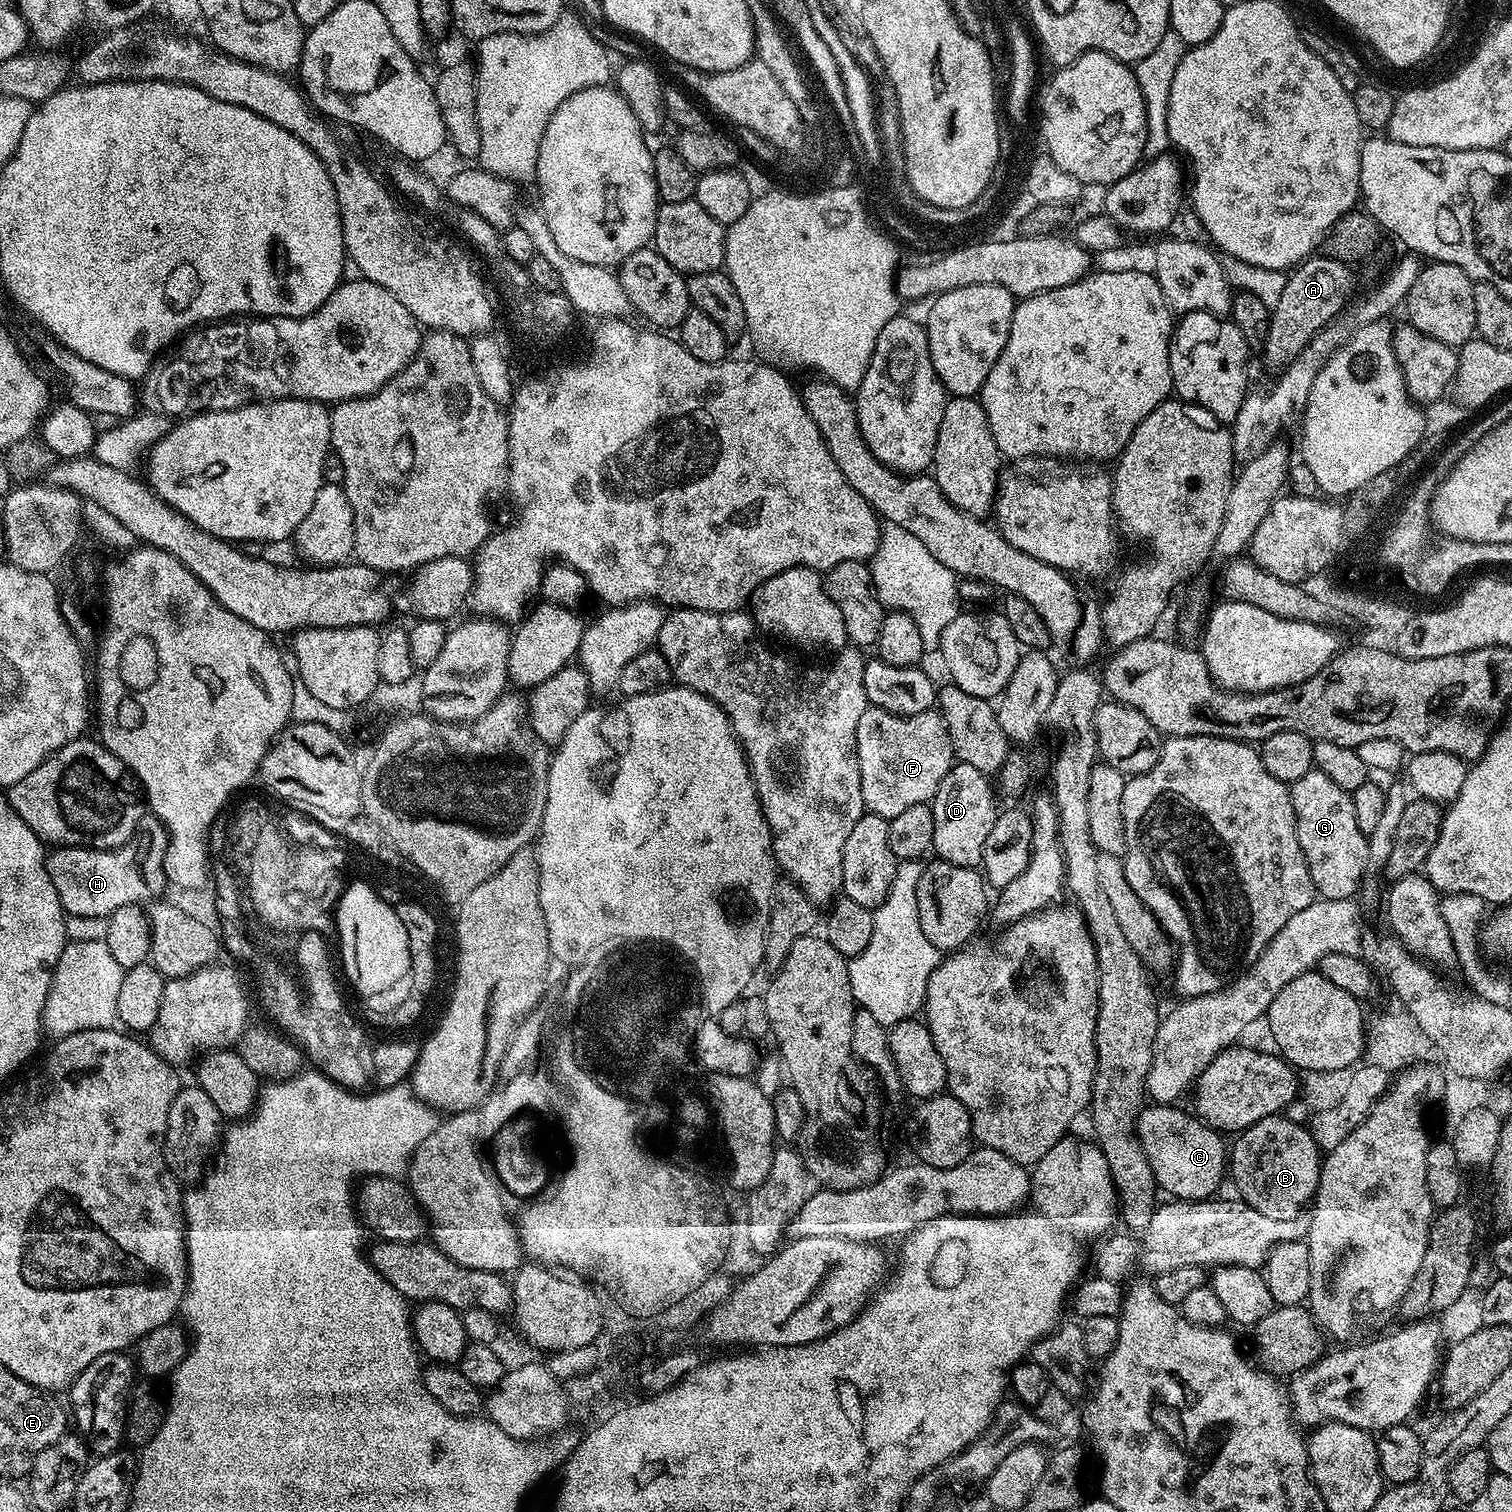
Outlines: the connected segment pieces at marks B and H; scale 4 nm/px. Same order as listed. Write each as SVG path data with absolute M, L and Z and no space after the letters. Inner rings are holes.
M1276 1113L1259 1119L1254 1126L1245 1128L1235 1137L1234 1146L1230 1148L1230 1178L1238 1190L1237 1195L1254 1210L1267 1215L1271 1219L1289 1219L1299 1216L1315 1199L1317 1184L1320 1181L1320 1165L1322 1152L1315 1144L1309 1129L1286 1118L1287 1115Z
M146 814L136 827L136 835L121 848L53 847L47 853L46 863L50 882L54 882L54 890L58 890L65 913L70 916L82 914L85 918L109 917L122 906L143 905L144 900L152 902L163 897L160 895L165 888L164 859L168 837L162 821L157 816Z

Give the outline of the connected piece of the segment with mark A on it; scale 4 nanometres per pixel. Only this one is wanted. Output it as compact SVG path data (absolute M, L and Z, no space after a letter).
M1316 254L1287 273L1288 281L1281 286L1276 304L1274 300L1271 305L1270 334L1266 334L1262 349L1264 360L1270 367L1276 368L1275 370L1283 369L1284 365L1290 363L1312 341L1321 328L1328 327L1343 313L1340 311L1344 307L1349 307L1353 299L1352 287L1356 284L1356 276L1352 272L1355 271L1341 260Z

